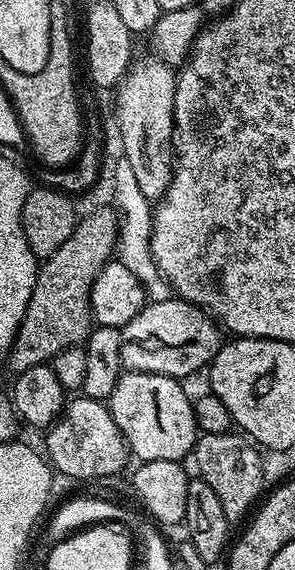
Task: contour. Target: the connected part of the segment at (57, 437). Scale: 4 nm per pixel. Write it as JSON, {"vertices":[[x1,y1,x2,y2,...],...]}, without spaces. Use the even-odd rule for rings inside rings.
{"vertices":[[75,396,66,403,58,422,46,431,47,453,50,465,58,473,74,479,76,483,91,482,94,478,111,478,123,470,129,459,127,442,121,428,113,420,106,401]]}

